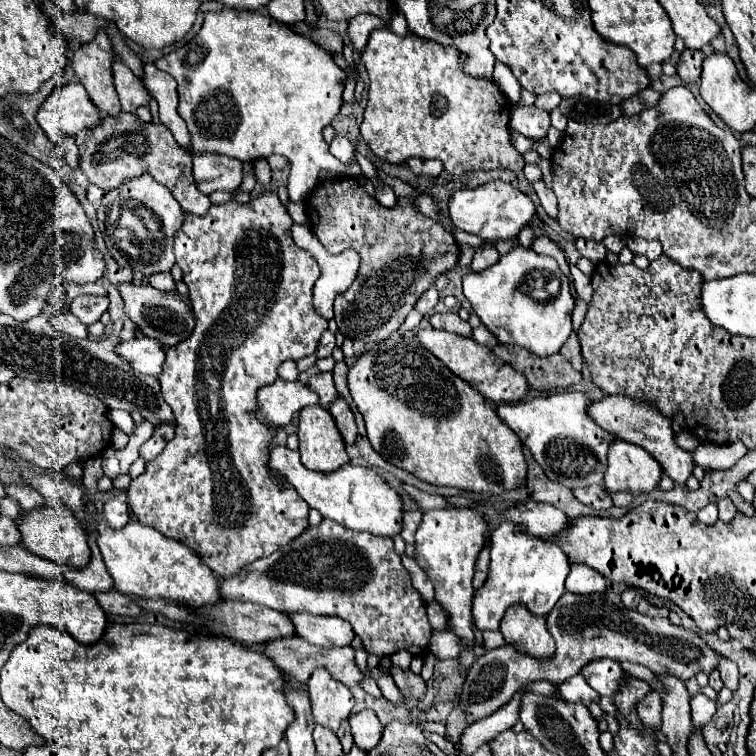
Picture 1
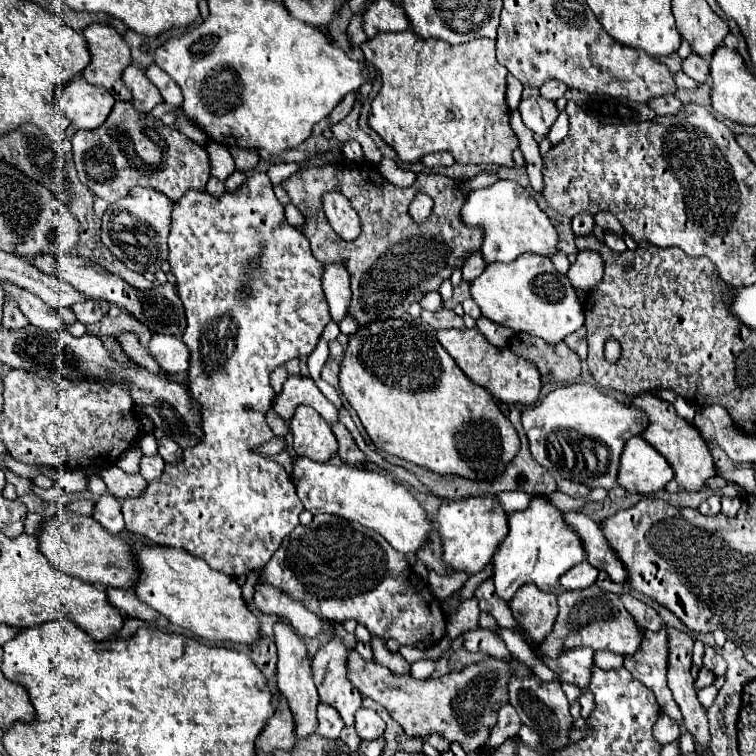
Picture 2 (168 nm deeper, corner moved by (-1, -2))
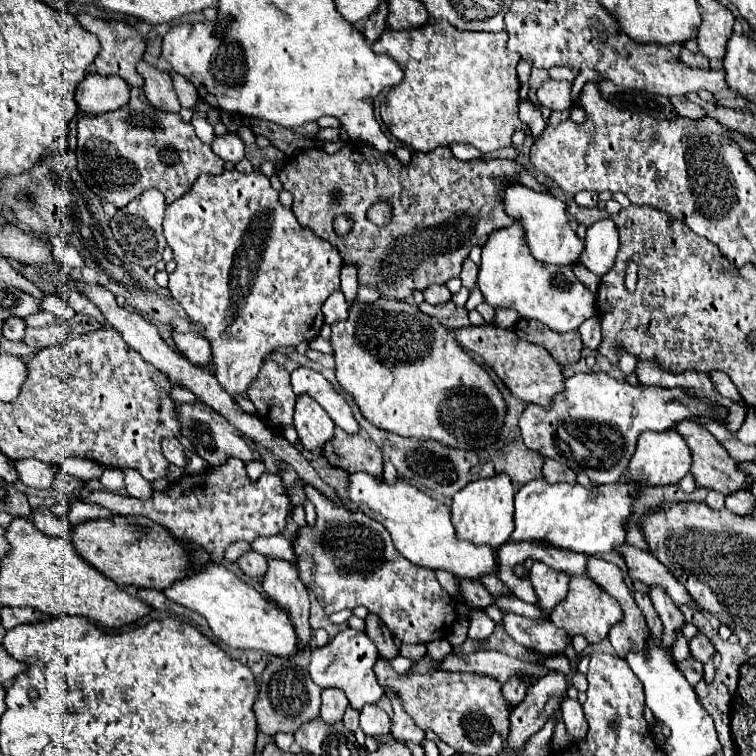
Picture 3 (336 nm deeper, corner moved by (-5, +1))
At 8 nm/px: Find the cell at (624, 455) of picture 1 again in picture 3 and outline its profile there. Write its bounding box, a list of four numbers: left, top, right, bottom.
[628,431,692,487]

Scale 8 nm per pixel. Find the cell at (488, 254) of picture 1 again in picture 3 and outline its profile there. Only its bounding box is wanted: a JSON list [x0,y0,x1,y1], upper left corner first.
[460,259,478,289]

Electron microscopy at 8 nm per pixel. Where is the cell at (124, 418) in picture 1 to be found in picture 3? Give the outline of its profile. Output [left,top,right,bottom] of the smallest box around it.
[162,439,186,473]

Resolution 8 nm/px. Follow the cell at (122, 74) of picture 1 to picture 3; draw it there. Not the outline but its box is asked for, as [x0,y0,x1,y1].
[138,61,180,113]

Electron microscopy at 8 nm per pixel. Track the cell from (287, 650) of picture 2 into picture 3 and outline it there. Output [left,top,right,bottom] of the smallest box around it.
[262,557,312,651]

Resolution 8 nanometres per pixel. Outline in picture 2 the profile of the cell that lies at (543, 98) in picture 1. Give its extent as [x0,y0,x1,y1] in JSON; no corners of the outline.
[540,82,568,100]

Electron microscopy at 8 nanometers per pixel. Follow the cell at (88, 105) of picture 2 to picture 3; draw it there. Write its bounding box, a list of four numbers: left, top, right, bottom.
[76,73,130,115]

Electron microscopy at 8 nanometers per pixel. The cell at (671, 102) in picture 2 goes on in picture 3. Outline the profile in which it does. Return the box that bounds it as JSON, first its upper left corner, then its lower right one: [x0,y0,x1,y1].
[670,97,706,119]

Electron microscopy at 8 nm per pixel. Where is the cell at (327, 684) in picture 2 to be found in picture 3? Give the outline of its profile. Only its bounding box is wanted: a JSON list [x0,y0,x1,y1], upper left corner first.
[308,627,384,709]

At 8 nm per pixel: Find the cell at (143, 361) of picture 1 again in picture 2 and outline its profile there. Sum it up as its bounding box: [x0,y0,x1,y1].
[148,334,188,374]

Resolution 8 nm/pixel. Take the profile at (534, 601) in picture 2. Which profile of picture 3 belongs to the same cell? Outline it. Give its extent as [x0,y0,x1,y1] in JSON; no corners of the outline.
[530,561,570,611]

